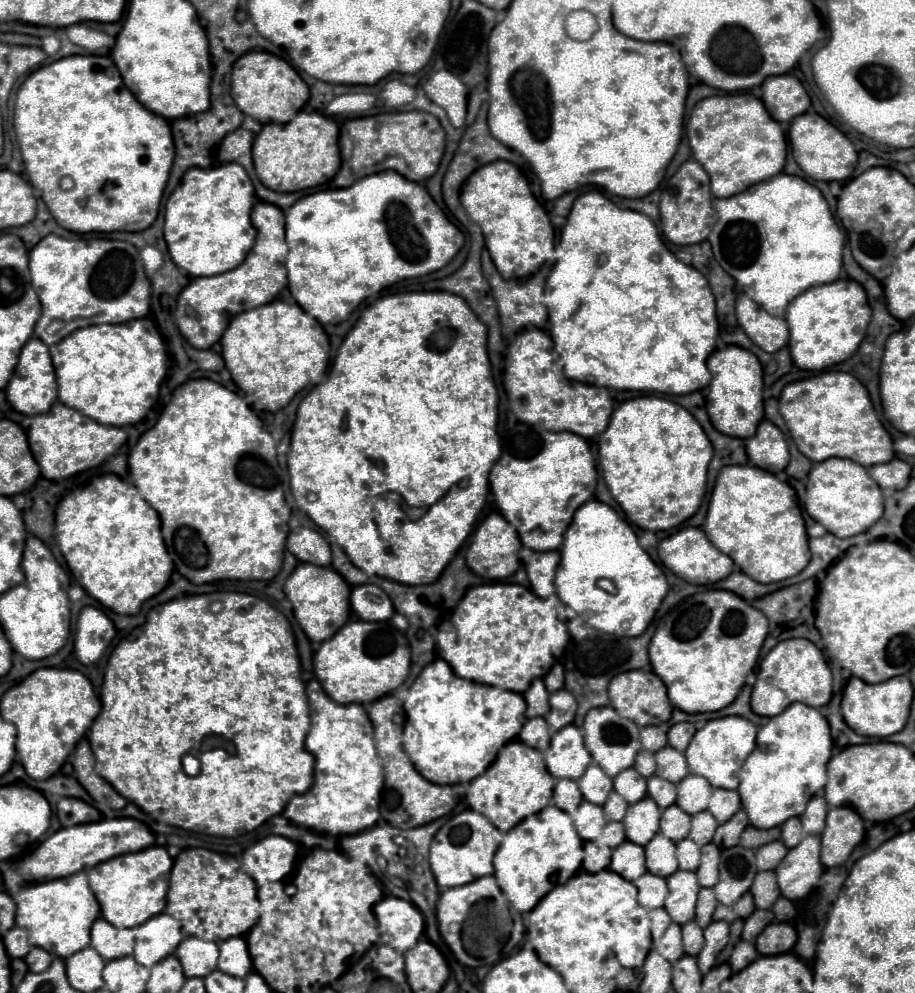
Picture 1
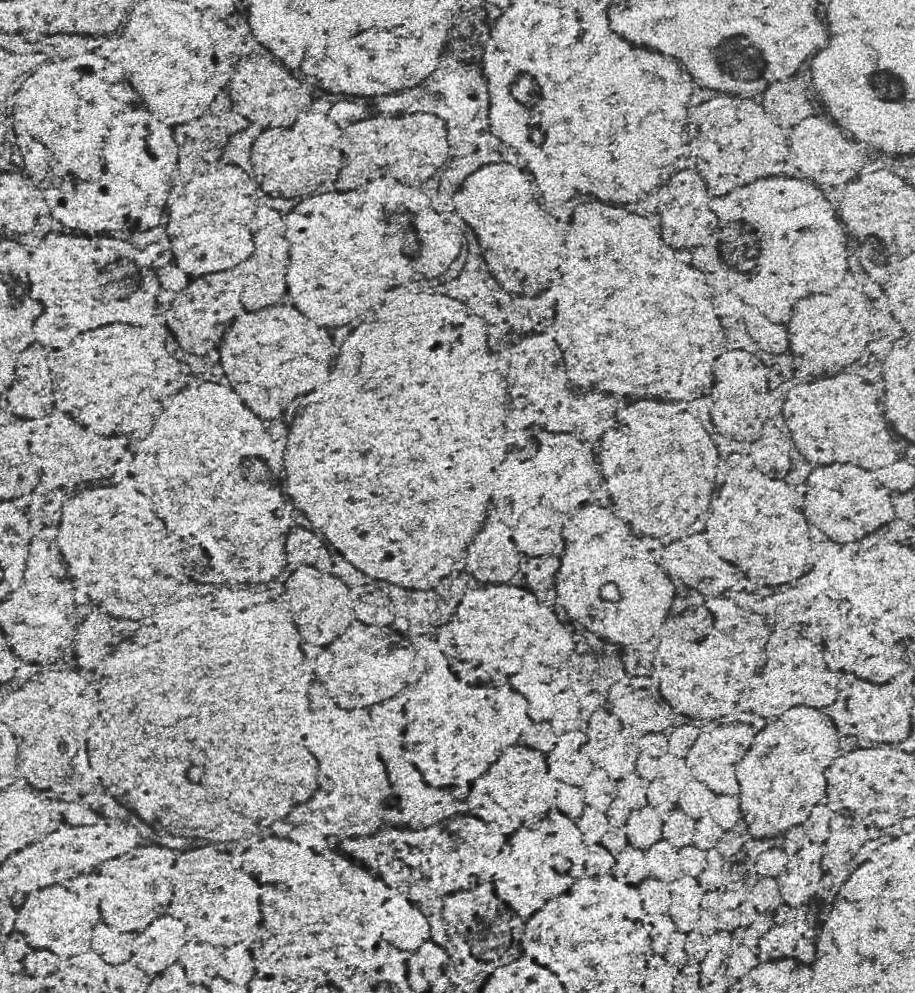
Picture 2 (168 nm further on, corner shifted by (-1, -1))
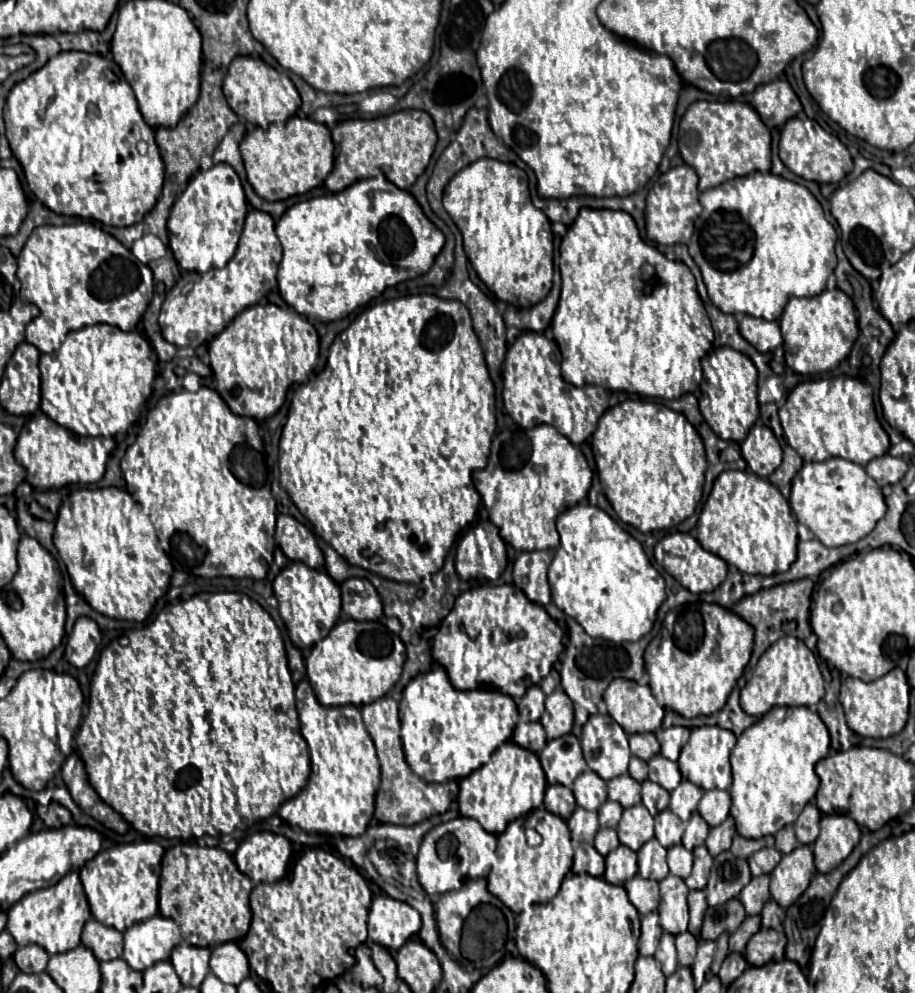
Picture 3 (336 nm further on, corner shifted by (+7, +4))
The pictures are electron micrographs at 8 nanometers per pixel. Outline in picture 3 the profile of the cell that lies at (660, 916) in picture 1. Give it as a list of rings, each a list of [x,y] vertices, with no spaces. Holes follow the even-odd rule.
[[[649,912],[641,918],[641,938],[639,938],[639,954],[641,956],[653,956],[655,948],[659,944],[663,930],[659,926],[659,914]]]

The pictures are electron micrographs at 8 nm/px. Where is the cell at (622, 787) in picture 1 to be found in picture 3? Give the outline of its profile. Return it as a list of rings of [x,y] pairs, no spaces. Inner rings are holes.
[[[629,774],[611,778],[607,782],[607,790],[609,790],[609,800],[619,802],[623,808],[641,804],[641,784]]]

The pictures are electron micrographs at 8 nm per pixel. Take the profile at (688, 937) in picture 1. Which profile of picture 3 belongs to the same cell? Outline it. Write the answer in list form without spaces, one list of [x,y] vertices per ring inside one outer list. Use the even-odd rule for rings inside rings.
[[[683,932],[675,936],[675,946],[677,946],[677,956],[681,966],[691,966],[697,954],[697,938],[691,932]]]

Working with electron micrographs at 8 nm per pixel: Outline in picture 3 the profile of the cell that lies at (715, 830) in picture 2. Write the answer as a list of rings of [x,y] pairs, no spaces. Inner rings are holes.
[[[693,812],[693,816],[687,820],[687,828],[683,834],[683,846],[687,850],[693,850],[695,846],[701,846],[709,834],[709,824],[701,818],[699,812]]]

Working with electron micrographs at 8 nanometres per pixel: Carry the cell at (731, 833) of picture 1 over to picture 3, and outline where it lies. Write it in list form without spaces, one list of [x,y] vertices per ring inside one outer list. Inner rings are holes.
[[[729,816],[723,824],[711,828],[711,830],[709,830],[709,836],[707,836],[707,842],[705,842],[709,854],[711,854],[711,856],[717,856],[719,852],[729,850],[735,832],[737,832],[737,830],[735,830],[735,820],[733,820],[731,816]]]

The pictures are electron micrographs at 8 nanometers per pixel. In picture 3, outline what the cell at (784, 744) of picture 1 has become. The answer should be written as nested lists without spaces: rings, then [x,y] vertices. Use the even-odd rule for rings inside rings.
[[[777,706],[771,708],[759,722],[749,726],[731,752],[733,784],[731,784],[731,816],[735,818],[737,832],[745,838],[761,838],[777,834],[785,824],[793,824],[807,802],[813,800],[819,788],[815,764],[829,754],[829,732],[817,712],[807,706]]]

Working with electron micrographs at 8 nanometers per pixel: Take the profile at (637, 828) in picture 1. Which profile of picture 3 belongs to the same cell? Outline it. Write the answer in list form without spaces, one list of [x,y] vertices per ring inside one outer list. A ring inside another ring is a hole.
[[[643,804],[623,810],[623,818],[617,824],[617,834],[621,844],[633,848],[635,852],[653,838],[653,816]]]

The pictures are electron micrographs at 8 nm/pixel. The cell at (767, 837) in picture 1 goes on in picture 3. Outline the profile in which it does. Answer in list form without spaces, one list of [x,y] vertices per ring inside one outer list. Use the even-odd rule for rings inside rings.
[[[735,836],[733,838],[733,846],[731,846],[731,852],[735,856],[741,856],[741,858],[749,858],[753,852],[761,850],[765,846],[765,840],[763,838],[757,838],[757,840],[749,840],[749,838],[743,838],[743,836]]]

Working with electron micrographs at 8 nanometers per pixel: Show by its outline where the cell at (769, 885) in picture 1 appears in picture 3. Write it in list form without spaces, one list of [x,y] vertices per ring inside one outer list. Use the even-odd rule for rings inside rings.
[[[767,874],[753,876],[751,882],[741,890],[739,900],[745,906],[745,912],[749,916],[751,914],[759,914],[761,908],[763,908],[763,904],[767,900],[771,900],[771,894],[769,894],[769,876]]]

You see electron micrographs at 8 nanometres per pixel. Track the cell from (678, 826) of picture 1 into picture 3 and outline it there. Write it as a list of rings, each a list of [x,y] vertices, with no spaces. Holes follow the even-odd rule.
[[[663,810],[655,816],[655,838],[665,846],[671,848],[673,844],[681,844],[685,824],[679,820],[679,816],[673,816],[673,812]]]

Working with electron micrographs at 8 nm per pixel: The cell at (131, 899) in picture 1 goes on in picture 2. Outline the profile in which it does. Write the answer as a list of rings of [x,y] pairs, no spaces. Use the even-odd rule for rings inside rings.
[[[135,845],[127,855],[107,861],[89,877],[89,891],[101,909],[101,919],[121,931],[145,929],[149,921],[163,917],[173,899],[175,853],[161,845]]]

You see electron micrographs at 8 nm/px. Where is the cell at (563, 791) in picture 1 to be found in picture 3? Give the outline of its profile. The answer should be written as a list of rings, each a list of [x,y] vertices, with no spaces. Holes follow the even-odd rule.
[[[551,784],[545,790],[545,808],[557,816],[561,816],[563,820],[567,820],[573,814],[575,808],[575,796],[571,792],[571,788],[563,786],[563,784]]]

